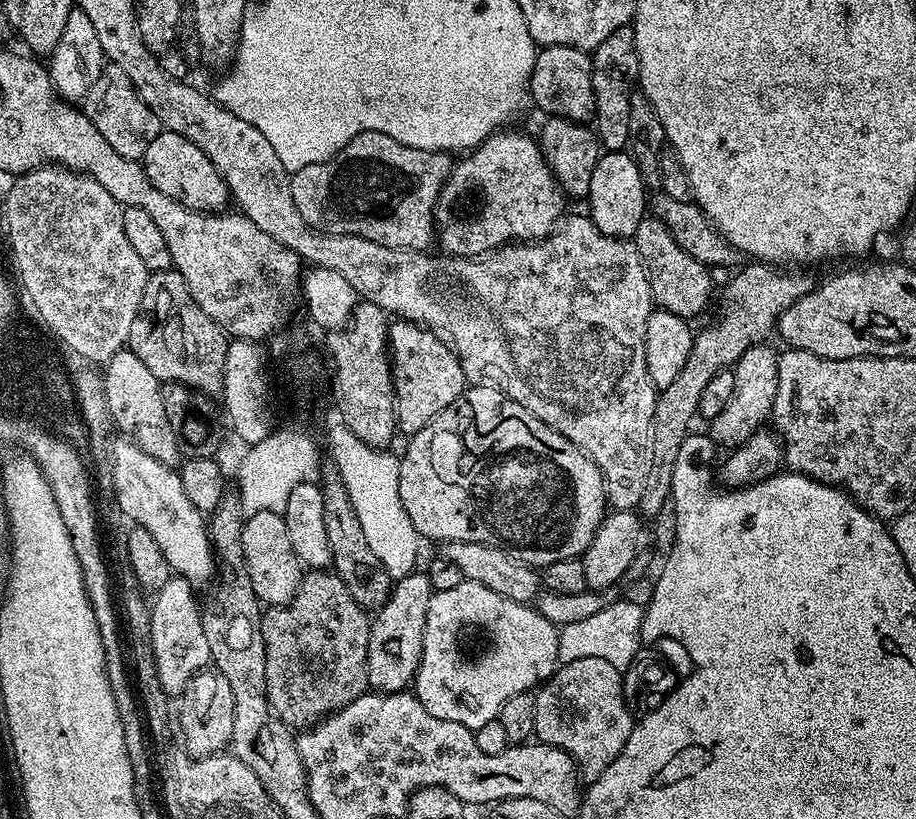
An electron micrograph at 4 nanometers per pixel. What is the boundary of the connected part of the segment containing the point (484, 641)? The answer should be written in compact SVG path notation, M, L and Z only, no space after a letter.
M464 579L452 590L433 591L426 610L424 645L414 694L434 718L446 718L446 722L458 722L473 730L481 728L499 717L502 706L514 694L532 692L556 671L560 660L559 637L557 625L551 624L535 607L494 594L494 590L473 580Z

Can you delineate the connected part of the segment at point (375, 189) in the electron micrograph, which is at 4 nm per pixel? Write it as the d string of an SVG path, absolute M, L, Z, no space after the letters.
M363 132L334 158L314 166L302 166L302 170L291 173L290 194L294 194L294 206L306 218L309 229L326 234L354 234L391 248L424 250L431 240L433 243L436 199L452 172L453 163L449 153L414 150L414 146L402 146L402 142L394 142L386 134Z

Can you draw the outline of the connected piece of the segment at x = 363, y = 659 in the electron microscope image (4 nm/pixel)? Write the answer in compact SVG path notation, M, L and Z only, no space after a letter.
M312 570L301 575L300 585L294 598L288 604L272 606L267 609L264 617L259 617L260 633L266 646L266 694L270 698L270 706L280 715L285 724L296 730L307 730L320 723L325 716L337 712L342 706L354 702L369 691L368 687L368 647L370 646L370 630L372 621L369 613L358 602L354 602L354 594L346 590L342 578L332 570Z

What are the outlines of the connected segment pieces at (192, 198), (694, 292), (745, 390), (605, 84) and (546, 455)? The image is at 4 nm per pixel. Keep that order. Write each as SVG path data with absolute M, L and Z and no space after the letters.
M161 130L158 138L154 138L154 142L150 142L150 146L146 146L146 154L142 163L146 170L146 178L150 178L150 182L154 182L154 186L158 186L158 190L162 190L162 194L174 198L179 204L193 208L196 212L219 213L225 207L223 204L229 203L228 187L222 178L222 174L214 166L214 162L210 162L210 158L206 158L206 154L201 148L196 146L194 142L187 140L182 134Z
M651 214L645 215L644 220L638 222L634 243L644 269L648 272L652 299L657 309L693 318L692 316L698 315L707 306L714 290L708 265L690 258L690 254L686 254L686 250L682 250L682 246L674 242L670 230L666 230L661 220Z
M767 343L756 344L732 368L734 374L734 390L730 397L730 402L718 414L718 418L710 421L710 435L717 445L731 450L736 448L750 434L754 434L771 417L774 398L778 394L778 356L774 351L768 349Z
M631 27L614 30L597 48L591 49L592 81L596 115L594 131L601 149L609 152L623 152L628 147L630 134L630 98L640 79L640 55Z
M465 387L462 395L454 398L442 414L438 414L418 434L414 434L404 448L404 456L399 457L398 494L402 498L402 506L406 506L406 514L410 514L410 522L414 522L421 537L439 542L457 540L458 542L478 542L501 548L512 556L517 556L522 562L532 565L533 568L543 569L545 564L558 562L562 558L571 556L580 558L590 546L594 534L600 529L600 523L606 515L606 481L599 466L585 454L574 442L570 442L562 434L558 434L546 422L539 420L526 406L518 406L518 402L509 400L496 388Z

